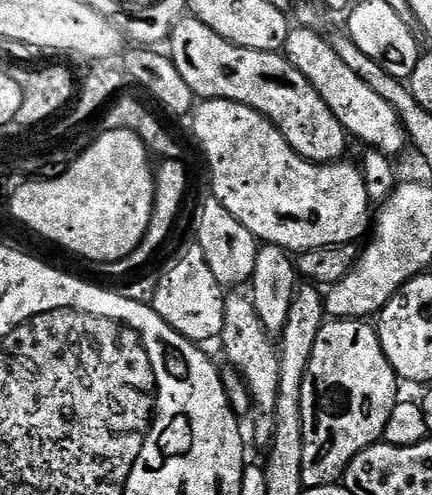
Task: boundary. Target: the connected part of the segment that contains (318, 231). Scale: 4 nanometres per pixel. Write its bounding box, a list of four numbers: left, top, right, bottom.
[191,100,370,255]

